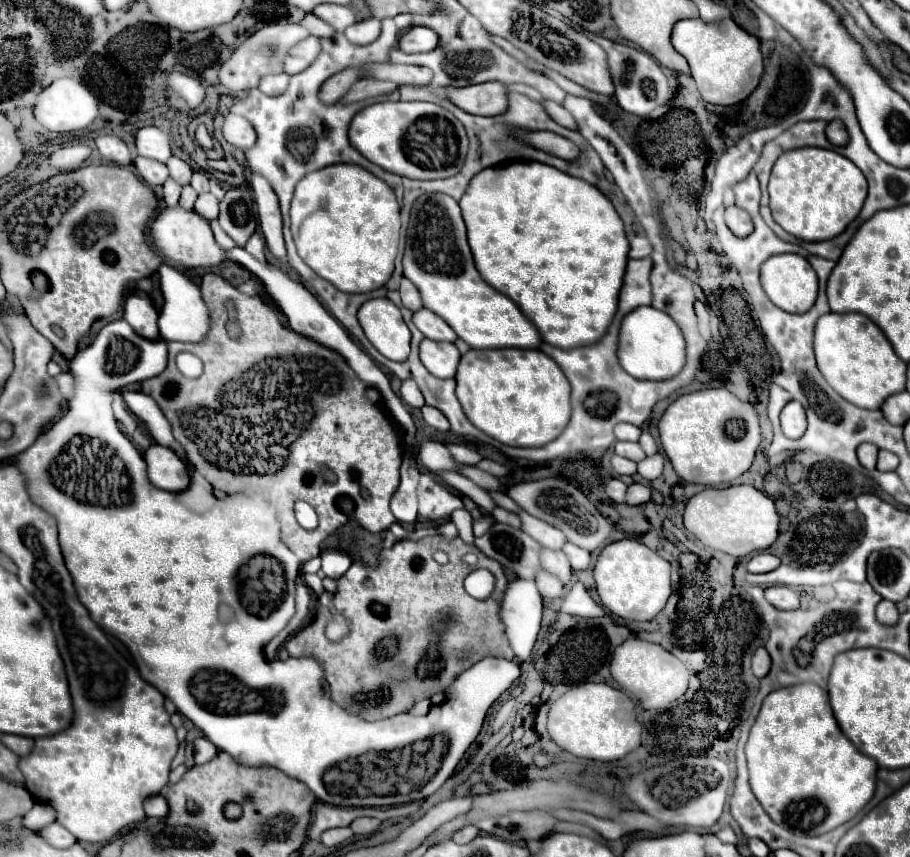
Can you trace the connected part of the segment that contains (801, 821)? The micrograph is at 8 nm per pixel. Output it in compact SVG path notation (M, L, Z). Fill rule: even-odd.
M799 683L777 689L763 699L763 707L751 727L749 741L745 745L749 781L755 797L763 805L765 813L781 827L795 835L817 837L847 821L851 821L875 795L877 787L877 761L863 755L839 729L829 695L815 683Z

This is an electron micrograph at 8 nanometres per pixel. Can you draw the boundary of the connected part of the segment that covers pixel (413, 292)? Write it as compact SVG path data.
M401 279L401 287L399 287L399 293L401 293L401 299L403 299L403 307L411 309L411 311L419 311L423 307L423 301L421 301L421 295L417 291L417 287L409 281L409 279Z

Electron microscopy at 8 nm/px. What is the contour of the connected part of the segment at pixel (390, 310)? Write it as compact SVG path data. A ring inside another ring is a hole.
M387 297L371 299L359 309L359 323L373 347L393 361L405 361L409 355L411 331L401 317L399 307Z

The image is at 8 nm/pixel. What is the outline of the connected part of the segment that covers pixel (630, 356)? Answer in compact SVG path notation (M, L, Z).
M639 307L625 315L619 333L619 363L635 379L671 379L685 365L685 337L679 325L655 307Z

